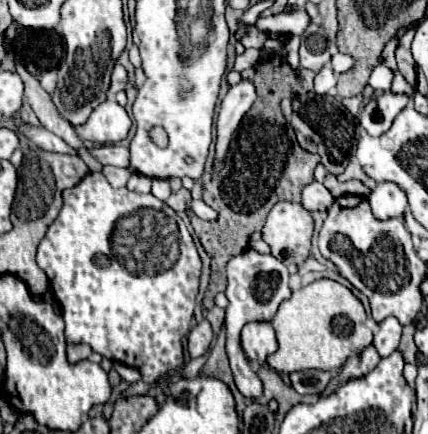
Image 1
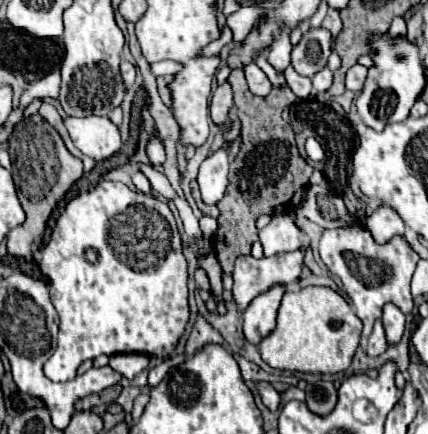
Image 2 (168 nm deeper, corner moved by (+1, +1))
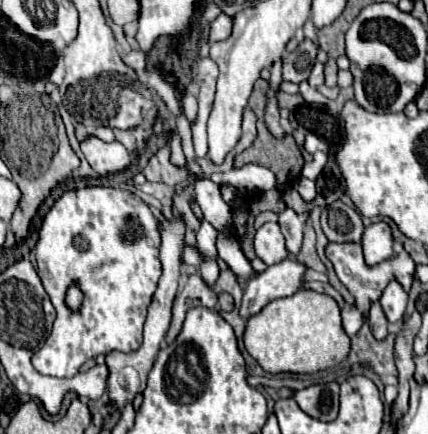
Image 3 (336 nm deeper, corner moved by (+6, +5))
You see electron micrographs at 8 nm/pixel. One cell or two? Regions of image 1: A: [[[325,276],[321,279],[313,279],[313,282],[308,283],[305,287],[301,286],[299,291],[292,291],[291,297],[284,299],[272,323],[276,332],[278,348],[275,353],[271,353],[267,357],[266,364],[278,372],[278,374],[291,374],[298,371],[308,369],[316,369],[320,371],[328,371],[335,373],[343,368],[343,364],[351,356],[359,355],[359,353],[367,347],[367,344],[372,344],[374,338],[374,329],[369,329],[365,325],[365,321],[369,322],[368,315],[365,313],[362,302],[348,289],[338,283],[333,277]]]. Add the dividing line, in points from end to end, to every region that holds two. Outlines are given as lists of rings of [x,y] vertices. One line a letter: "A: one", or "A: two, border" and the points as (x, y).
A: one

